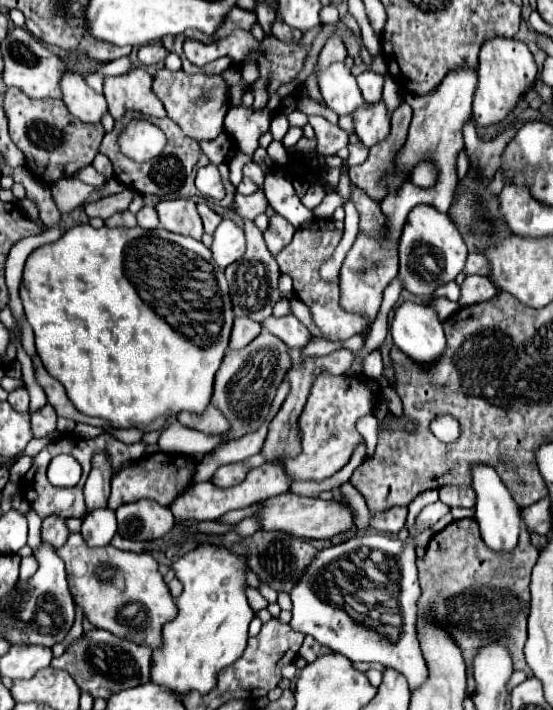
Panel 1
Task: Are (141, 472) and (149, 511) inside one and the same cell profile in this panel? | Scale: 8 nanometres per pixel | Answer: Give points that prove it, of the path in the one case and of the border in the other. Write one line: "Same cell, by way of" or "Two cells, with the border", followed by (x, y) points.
Two cells, with the border (115, 512), (122, 505), (144, 499), (155, 500), (160, 505), (170, 506)

